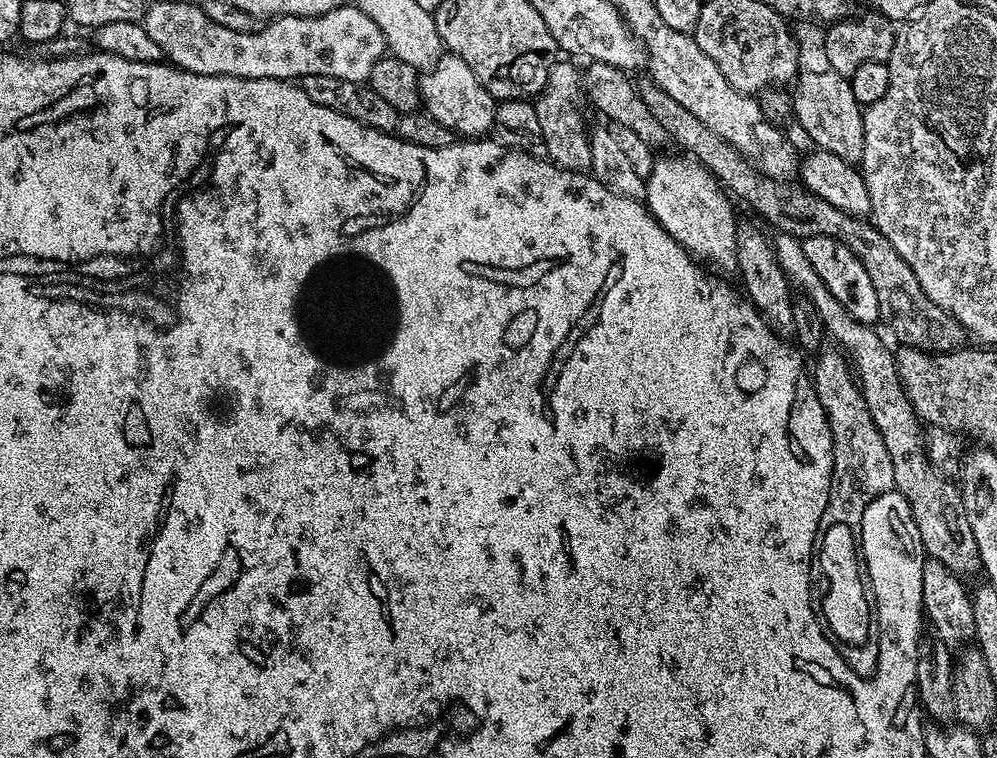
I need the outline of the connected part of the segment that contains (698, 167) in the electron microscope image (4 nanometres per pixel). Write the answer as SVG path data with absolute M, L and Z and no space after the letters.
M676 155L680 156L653 159L652 169L646 178L648 211L660 223L662 230L666 230L670 238L677 240L688 251L689 256L705 265L717 264L720 268L735 269L738 219L732 213L733 201L704 165L687 155Z

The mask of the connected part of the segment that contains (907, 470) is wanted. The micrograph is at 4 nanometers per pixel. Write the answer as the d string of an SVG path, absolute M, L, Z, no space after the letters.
M780 232L777 237L774 240L774 251L784 277L803 299L811 301L813 310L824 324L825 333L841 344L839 347L843 355L854 369L854 379L860 386L866 410L870 410L870 418L874 418L874 426L878 434L882 434L882 442L886 442L890 462L894 462L895 491L900 492L906 502L910 502L910 510L914 514L914 522L920 535L920 548L931 559L942 562L942 566L946 566L956 576L969 578L975 572L979 573L981 567L978 542L974 542L974 530L970 530L970 518L966 518L964 493L947 475L937 471L928 459L925 448L926 428L904 392L893 349L884 345L884 340L875 332L875 327L859 324L834 298L834 294L826 290L814 266L810 266L803 243L797 237L785 232Z

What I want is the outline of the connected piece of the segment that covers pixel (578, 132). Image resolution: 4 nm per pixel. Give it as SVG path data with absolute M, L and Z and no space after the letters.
M568 58L557 59L556 65L550 70L550 78L546 78L546 86L539 96L535 97L536 113L538 123L542 125L542 138L544 139L544 152L547 159L553 164L560 165L565 170L573 172L588 172L591 169L590 162L590 138L589 129L584 128L584 112L580 109L582 104L582 72L578 67L575 68L573 61Z

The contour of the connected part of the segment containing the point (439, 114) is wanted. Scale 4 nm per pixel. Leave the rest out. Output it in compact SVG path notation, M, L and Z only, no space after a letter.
M451 54L441 55L439 62L420 77L420 99L423 111L460 138L484 138L493 131L497 100L474 78L474 70Z

